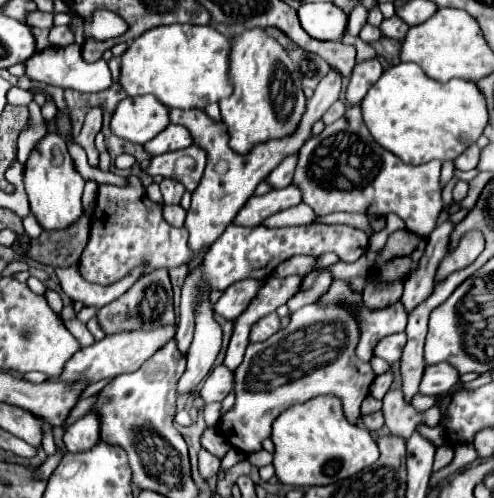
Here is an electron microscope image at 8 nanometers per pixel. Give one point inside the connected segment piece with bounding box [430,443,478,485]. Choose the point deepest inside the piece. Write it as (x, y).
(464, 453)

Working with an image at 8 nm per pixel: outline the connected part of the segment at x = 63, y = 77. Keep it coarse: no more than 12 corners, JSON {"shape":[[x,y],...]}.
{"shape":[[76,45],[38,51],[30,81],[98,93],[112,85],[106,61],[86,63]]}

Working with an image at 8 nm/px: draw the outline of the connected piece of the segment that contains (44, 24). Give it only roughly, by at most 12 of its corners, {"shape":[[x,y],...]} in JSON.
{"shape":[[28,11],[26,25],[50,29],[52,13]]}

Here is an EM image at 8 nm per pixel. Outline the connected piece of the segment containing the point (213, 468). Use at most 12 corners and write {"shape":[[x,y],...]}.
{"shape":[[200,451],[198,463],[202,477],[210,479],[220,471],[220,459]]}

